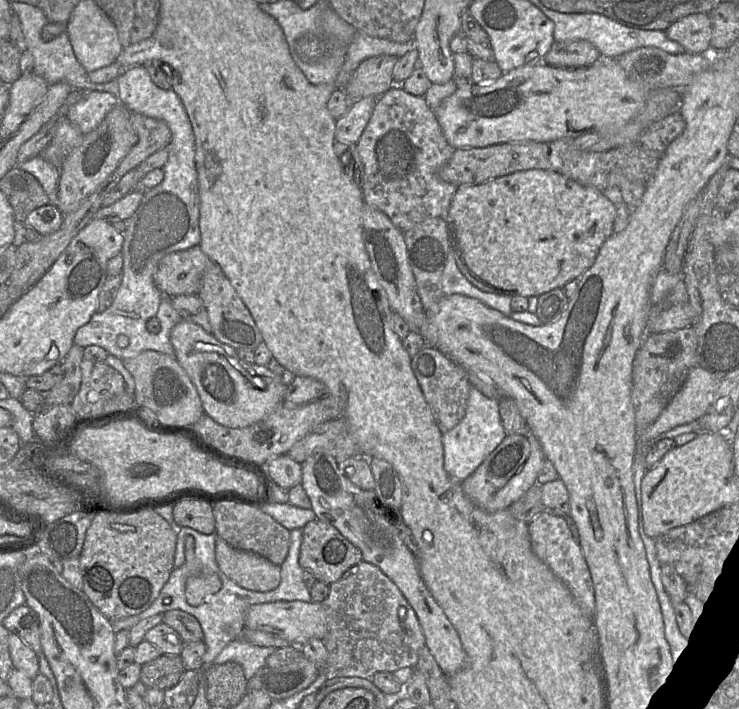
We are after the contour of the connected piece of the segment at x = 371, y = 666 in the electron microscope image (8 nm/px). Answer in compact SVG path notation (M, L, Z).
M362 560L358 565L353 567L341 580L330 584L329 587L330 587L330 591L329 591L328 597L321 603L323 605L323 610L324 610L324 613L325 613L325 617L326 617L326 621L327 621L327 626L328 626L327 635L323 639L325 647L328 650L328 660L327 660L326 670L321 670L321 671L326 671L328 674L332 674L334 676L361 677L361 678L368 678L368 679L370 679L372 681L372 677L373 677L373 675L375 673L378 673L378 672L391 672L391 673L393 673L393 672L395 672L396 670L398 670L400 668L404 668L404 667L412 667L412 668L414 668L416 666L416 664L418 662L419 651L425 645L425 636L423 634L422 628L421 628L420 623L418 621L418 618L417 618L417 616L415 614L415 611L413 610L411 605L408 603L406 598L400 592L398 587L377 566Z

